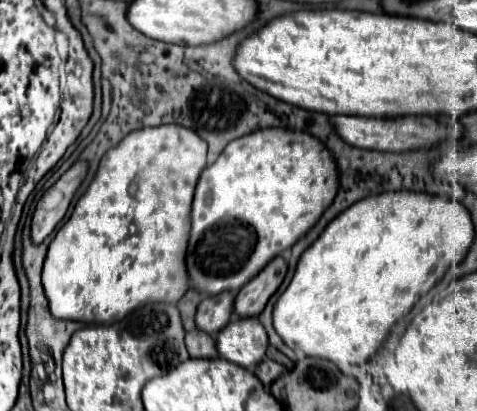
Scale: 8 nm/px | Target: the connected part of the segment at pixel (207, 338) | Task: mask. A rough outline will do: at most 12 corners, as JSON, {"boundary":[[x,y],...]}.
{"boundary":[[201,329],[187,333],[191,357],[219,357],[215,339]]}

